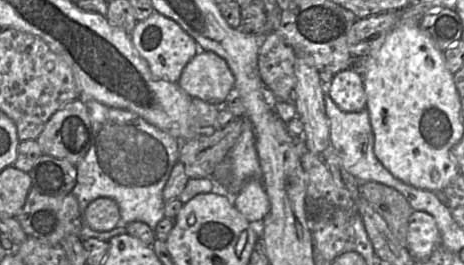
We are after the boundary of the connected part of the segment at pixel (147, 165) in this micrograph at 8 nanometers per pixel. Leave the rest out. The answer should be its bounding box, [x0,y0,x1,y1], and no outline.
[71,99,181,241]

